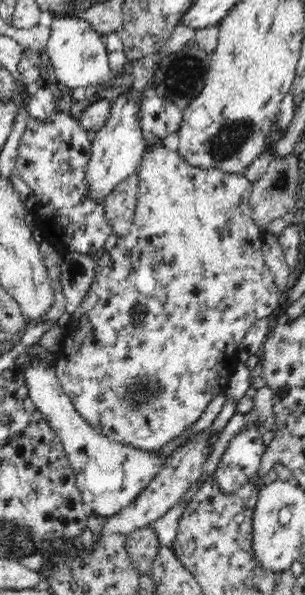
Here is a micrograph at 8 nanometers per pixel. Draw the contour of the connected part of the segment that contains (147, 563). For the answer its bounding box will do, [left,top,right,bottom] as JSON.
[124,527,159,574]

